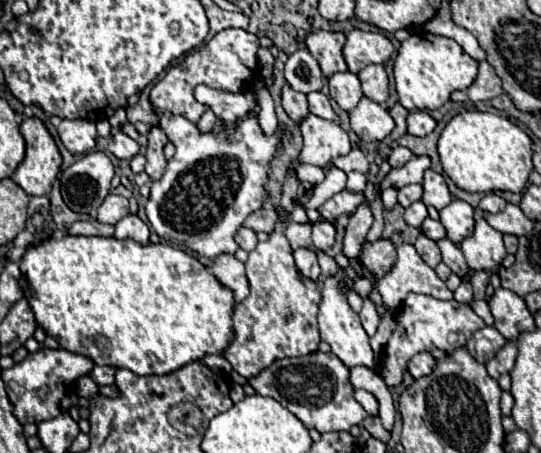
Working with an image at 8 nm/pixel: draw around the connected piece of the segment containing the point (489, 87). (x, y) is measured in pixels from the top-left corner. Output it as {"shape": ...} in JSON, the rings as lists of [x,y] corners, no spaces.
{"shape":[[[480,61],[480,73],[476,77],[476,81],[464,91],[456,91],[452,93],[450,101],[456,101],[456,103],[464,103],[464,101],[486,101],[486,99],[494,99],[502,93],[502,81],[500,77],[496,75],[496,71],[492,69],[492,65],[488,61]]]}

